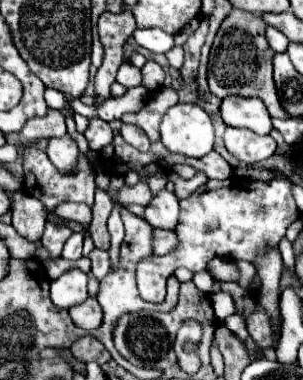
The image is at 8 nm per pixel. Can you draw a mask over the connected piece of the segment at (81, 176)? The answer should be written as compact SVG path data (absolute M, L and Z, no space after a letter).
M30 146L24 150L24 186L32 186L32 178L36 180L36 188L38 188L38 198L40 202L44 204L44 208L50 212L54 210L56 204L60 202L82 202L86 206L92 206L94 204L94 190L96 190L96 184L94 184L94 172L90 168L90 164L84 160L84 156L80 156L78 160L78 170L76 174L60 174L52 162L48 162L48 156L46 152L42 152L40 148L36 146Z

